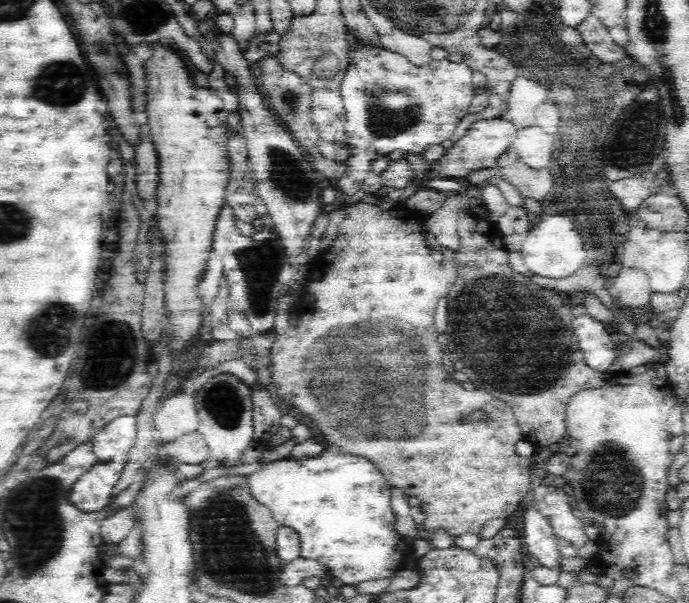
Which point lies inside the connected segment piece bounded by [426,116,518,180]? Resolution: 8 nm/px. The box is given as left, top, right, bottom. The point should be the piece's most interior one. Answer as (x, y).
(479, 150)

